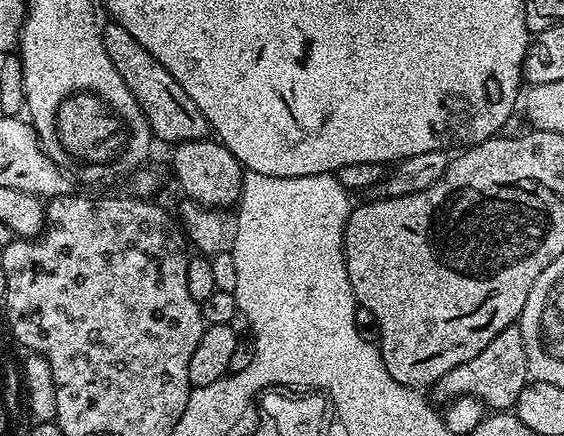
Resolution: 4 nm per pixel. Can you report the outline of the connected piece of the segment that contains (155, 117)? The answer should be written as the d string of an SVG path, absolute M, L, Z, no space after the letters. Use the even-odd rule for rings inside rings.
M111 21L103 24L102 34L106 53L110 53L110 61L114 61L114 69L118 69L122 81L126 81L126 89L134 93L134 101L138 101L153 136L159 142L161 139L167 145L175 145L209 138L208 118L202 113L202 109L194 105L190 93L186 93L186 89L182 89L182 85L174 81L174 77L141 43L134 41L134 37L130 37L130 33L126 33L122 25Z

